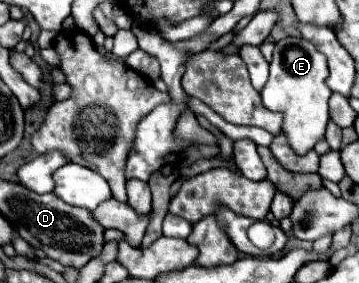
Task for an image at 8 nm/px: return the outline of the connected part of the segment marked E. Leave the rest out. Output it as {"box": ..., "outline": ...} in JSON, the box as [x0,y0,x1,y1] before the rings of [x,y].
{"box":[261,36,331,154],"outline":[[[287,36],[275,44],[271,74],[261,90],[261,98],[265,108],[283,112],[283,134],[287,134],[289,144],[297,154],[305,154],[319,138],[325,136],[325,126],[329,120],[327,100],[331,96],[331,90],[325,84],[327,74],[327,58],[305,38]]]}

